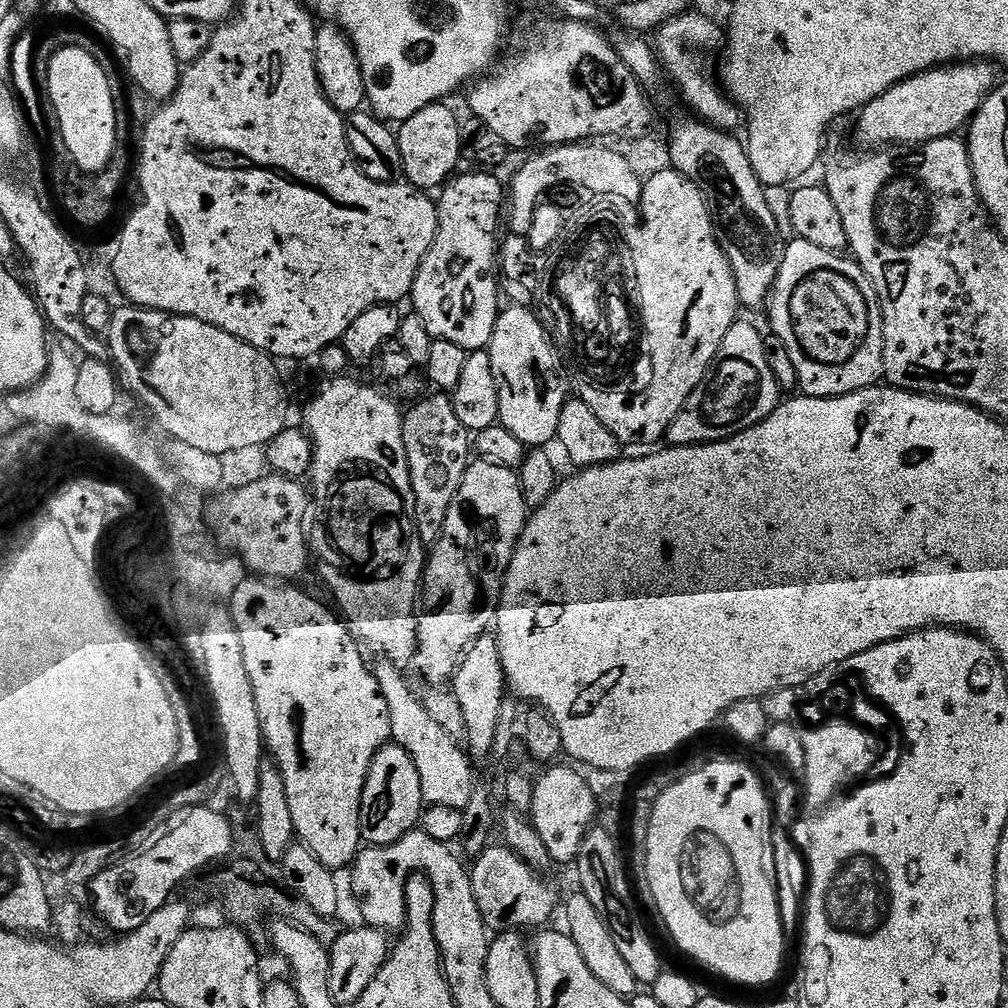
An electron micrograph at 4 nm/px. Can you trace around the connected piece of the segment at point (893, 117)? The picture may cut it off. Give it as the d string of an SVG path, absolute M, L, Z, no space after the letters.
M957 62L932 68L895 84L858 113L856 136L864 146L915 146L956 136L971 121L989 92L997 87L997 69L988 62Z

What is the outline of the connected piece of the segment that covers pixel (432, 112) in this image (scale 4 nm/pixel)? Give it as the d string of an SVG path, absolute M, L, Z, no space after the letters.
M444 102L428 104L418 114L414 114L409 120L403 121L396 132L396 141L398 150L402 156L402 170L404 171L403 179L409 184L413 184L421 190L439 189L448 183L450 177L457 171L456 163L462 160L462 124L456 121L454 113L448 109L449 105Z

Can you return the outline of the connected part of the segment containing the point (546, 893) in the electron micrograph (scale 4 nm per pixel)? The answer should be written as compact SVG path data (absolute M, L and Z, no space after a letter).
M488 846L475 857L473 864L476 865L471 865L470 875L474 902L478 904L485 929L496 934L525 930L524 928L539 929L544 926L539 924L546 923L555 912L557 915L558 900L556 904L555 890L550 885L536 880L537 873L524 864L522 858L516 856L511 849L505 846Z

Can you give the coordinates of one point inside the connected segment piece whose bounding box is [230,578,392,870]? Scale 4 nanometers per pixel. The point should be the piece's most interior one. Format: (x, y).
(322, 715)

